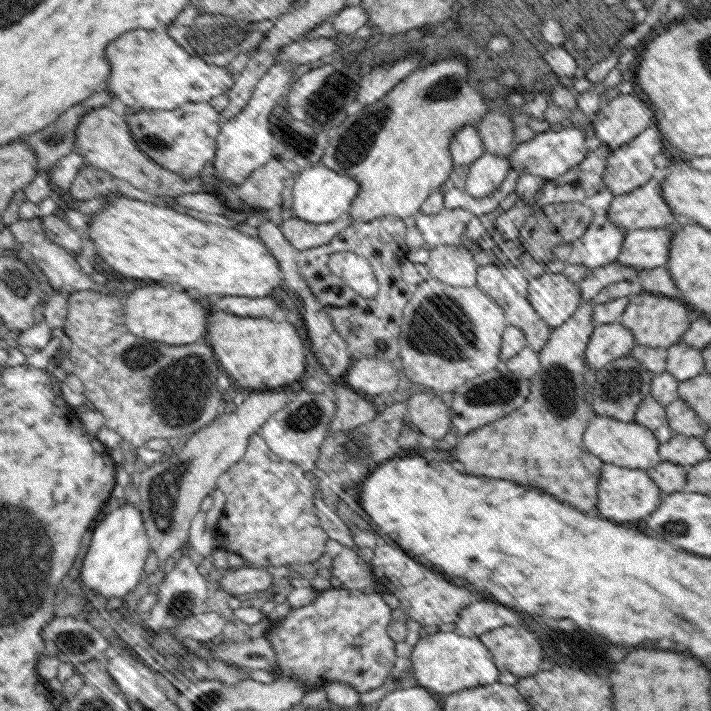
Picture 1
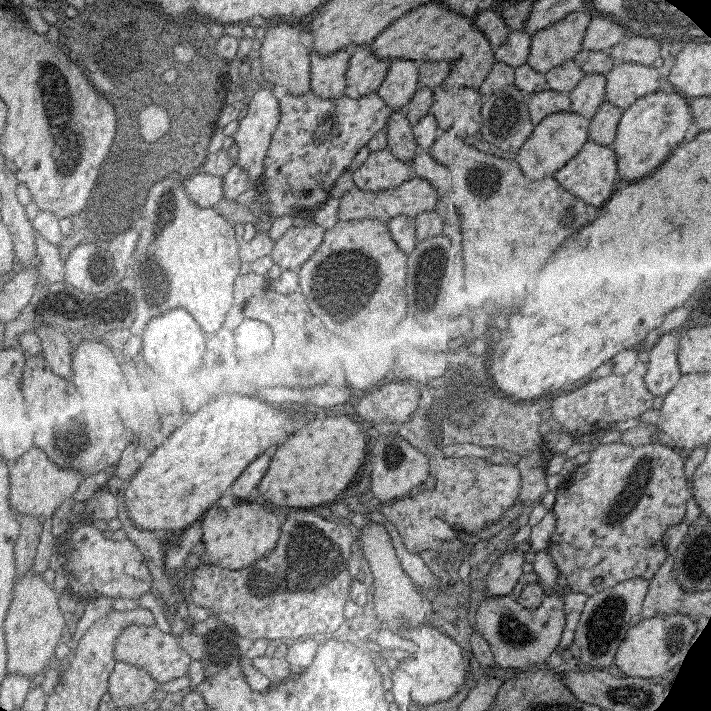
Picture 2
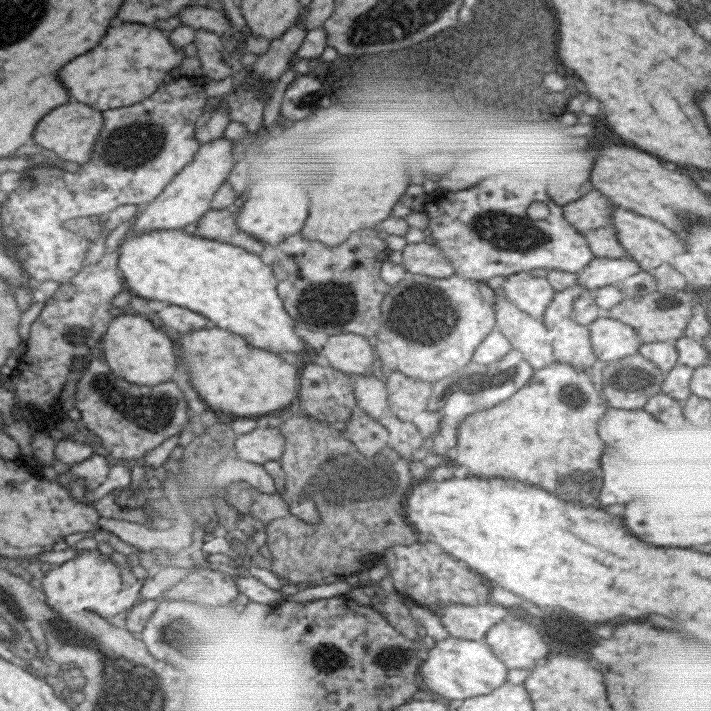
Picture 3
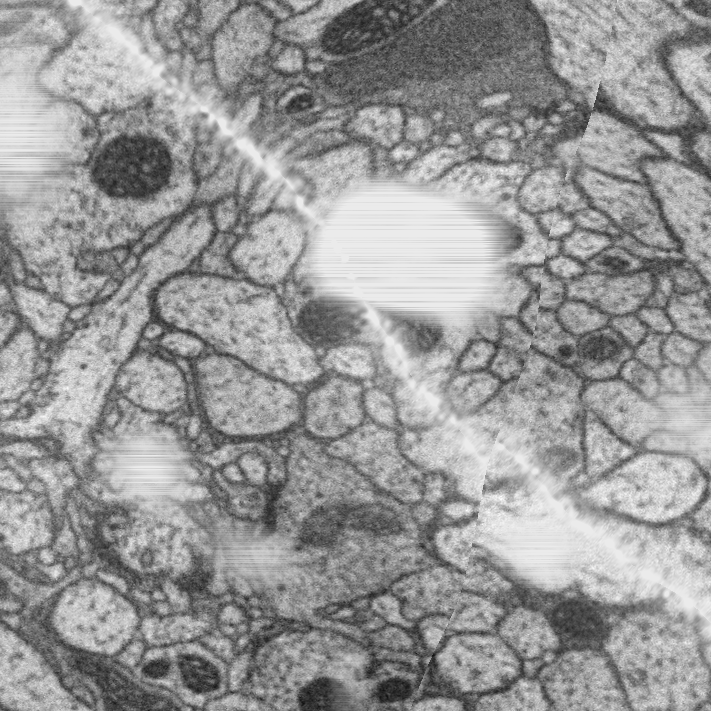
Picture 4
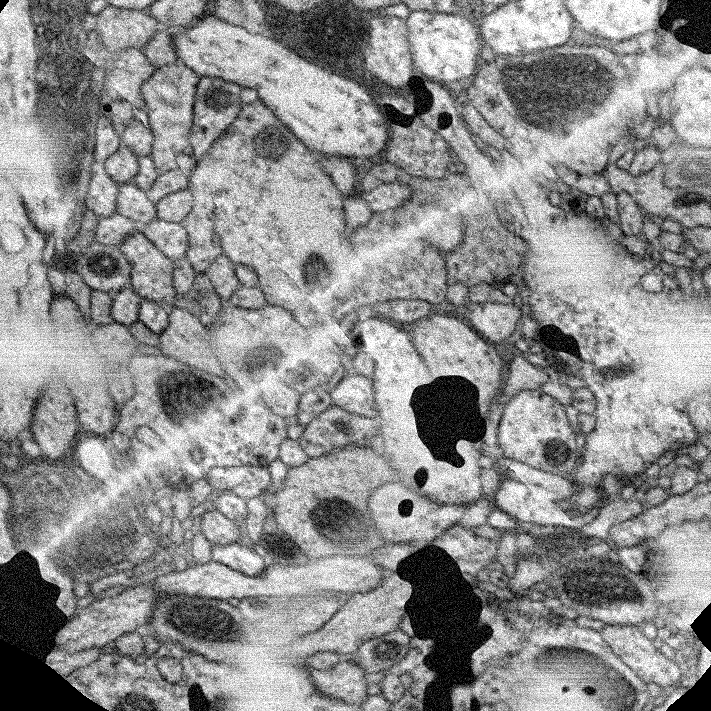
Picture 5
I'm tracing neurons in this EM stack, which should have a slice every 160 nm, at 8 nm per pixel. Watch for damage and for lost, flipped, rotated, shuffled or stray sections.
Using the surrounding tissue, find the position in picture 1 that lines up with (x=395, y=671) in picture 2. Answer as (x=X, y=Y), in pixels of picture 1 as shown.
(x=116, y=525)

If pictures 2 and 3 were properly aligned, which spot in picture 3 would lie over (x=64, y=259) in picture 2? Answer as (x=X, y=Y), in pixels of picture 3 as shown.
(x=306, y=61)

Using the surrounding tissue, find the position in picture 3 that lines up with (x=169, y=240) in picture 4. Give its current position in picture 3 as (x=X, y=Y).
(x=155, y=215)

